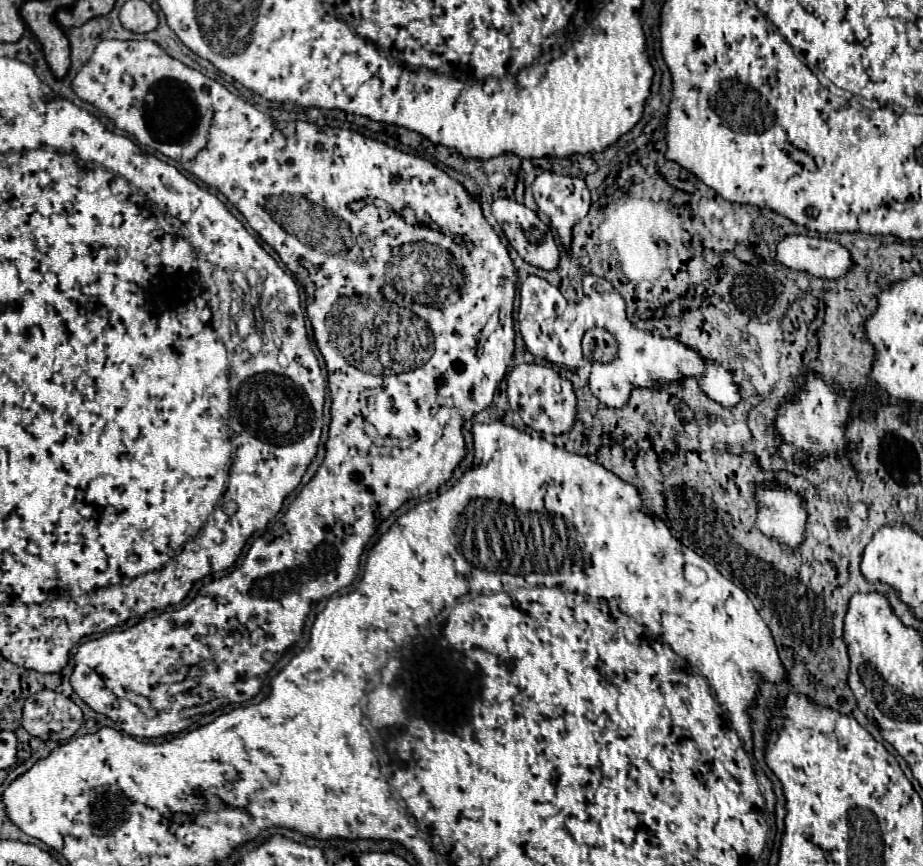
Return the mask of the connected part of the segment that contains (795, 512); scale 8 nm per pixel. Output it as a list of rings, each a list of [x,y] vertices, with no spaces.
[[[768,481],[760,487],[756,487],[754,491],[754,499],[756,499],[756,529],[762,531],[768,539],[774,539],[782,545],[786,545],[790,551],[798,549],[800,543],[804,541],[804,531],[806,531],[806,503],[804,497],[796,491],[790,491],[788,487],[776,483],[776,481]]]

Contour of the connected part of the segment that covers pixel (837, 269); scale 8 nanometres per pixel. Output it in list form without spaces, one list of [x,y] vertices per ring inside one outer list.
[[[788,235],[780,241],[776,247],[776,261],[794,271],[804,271],[822,279],[840,279],[852,267],[852,255],[846,247],[808,235]]]

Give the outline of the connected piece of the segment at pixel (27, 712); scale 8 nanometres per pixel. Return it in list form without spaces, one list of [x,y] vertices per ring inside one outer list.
[[[38,691],[24,703],[22,727],[44,741],[68,741],[82,723],[82,709],[62,693]]]

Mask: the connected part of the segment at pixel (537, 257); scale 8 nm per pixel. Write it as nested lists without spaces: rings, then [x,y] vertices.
[[[496,199],[492,203],[492,213],[496,217],[496,221],[500,223],[500,227],[504,229],[510,245],[518,251],[518,255],[534,265],[534,267],[540,267],[540,269],[546,269],[546,271],[552,271],[558,267],[558,261],[560,261],[560,249],[556,245],[556,239],[550,231],[550,227],[536,215],[536,211],[524,207],[522,203],[516,203],[514,199]]]

